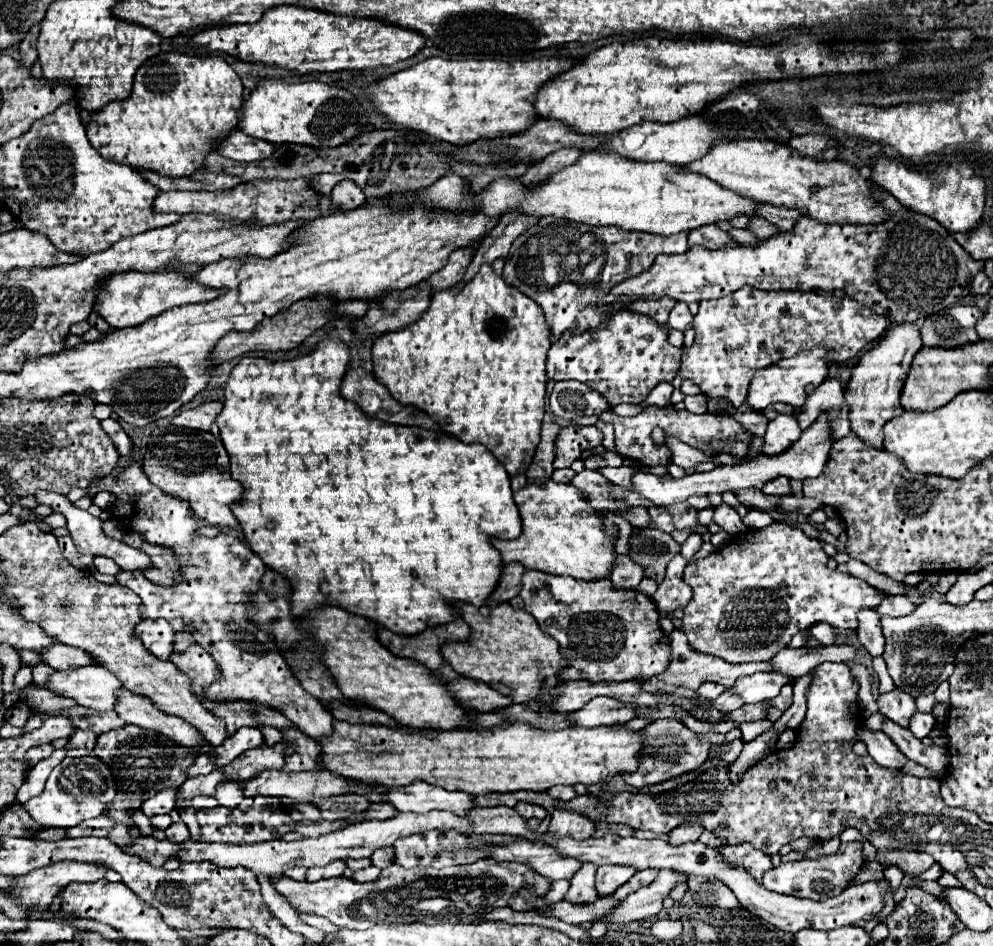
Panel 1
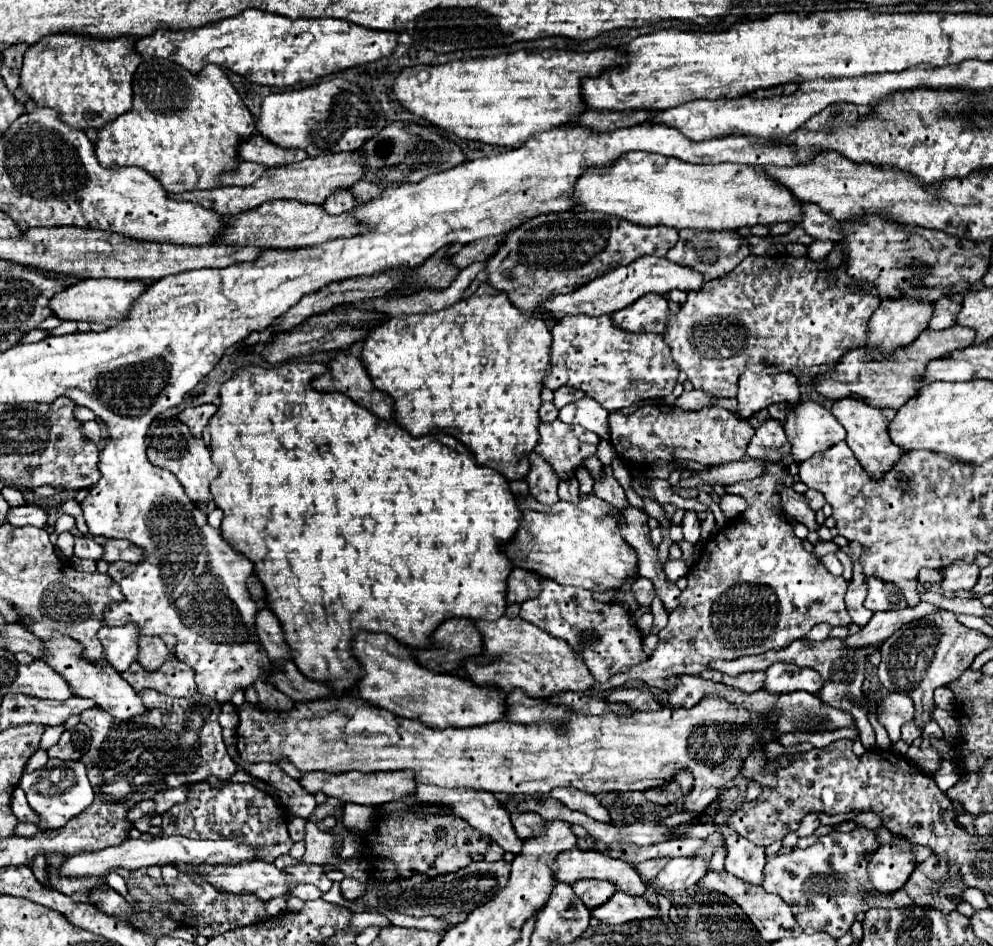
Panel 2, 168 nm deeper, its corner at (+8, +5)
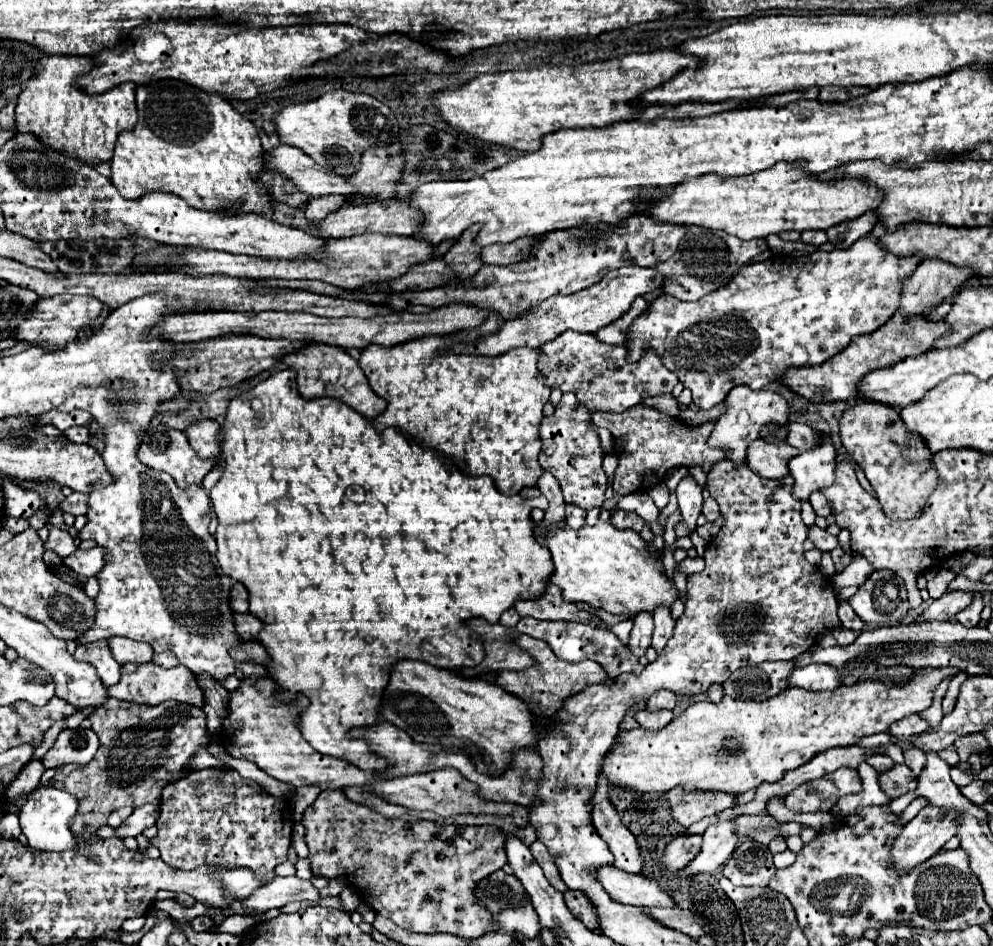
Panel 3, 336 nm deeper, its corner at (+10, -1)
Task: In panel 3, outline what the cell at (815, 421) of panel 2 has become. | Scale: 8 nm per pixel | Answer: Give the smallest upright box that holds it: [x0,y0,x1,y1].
[790,437,836,501]

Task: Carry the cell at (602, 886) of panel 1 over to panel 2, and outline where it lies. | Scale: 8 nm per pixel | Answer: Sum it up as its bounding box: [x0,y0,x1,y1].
[572,879,616,909]

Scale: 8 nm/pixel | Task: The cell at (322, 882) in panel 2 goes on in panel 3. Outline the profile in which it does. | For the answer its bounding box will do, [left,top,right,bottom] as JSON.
[242,877,320,915]

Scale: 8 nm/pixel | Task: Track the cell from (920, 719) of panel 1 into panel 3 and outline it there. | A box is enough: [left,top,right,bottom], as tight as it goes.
[904,749,926,779]

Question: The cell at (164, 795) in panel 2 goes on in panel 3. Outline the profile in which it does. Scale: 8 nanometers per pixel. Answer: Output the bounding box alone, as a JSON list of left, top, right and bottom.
[114,805,158,839]

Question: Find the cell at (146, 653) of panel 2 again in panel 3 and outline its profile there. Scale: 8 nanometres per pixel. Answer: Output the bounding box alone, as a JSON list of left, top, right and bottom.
[110,637,152,663]

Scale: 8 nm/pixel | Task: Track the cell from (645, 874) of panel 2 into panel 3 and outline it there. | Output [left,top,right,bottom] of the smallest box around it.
[664,835,702,871]

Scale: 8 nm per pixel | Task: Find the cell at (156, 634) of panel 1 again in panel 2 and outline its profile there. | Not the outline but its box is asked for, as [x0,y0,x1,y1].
[98,623,140,671]

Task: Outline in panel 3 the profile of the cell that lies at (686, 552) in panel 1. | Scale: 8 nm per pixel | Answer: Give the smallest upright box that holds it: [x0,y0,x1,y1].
[676,475,702,531]

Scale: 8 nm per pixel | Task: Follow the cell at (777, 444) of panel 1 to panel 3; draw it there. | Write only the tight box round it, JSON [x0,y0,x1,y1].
[748,439,798,479]

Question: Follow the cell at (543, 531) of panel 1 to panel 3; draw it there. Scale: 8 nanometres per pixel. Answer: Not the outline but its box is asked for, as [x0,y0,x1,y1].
[544,521,678,617]

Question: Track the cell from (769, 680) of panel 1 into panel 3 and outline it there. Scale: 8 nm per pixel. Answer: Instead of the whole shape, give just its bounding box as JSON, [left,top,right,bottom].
[790,665,838,691]

